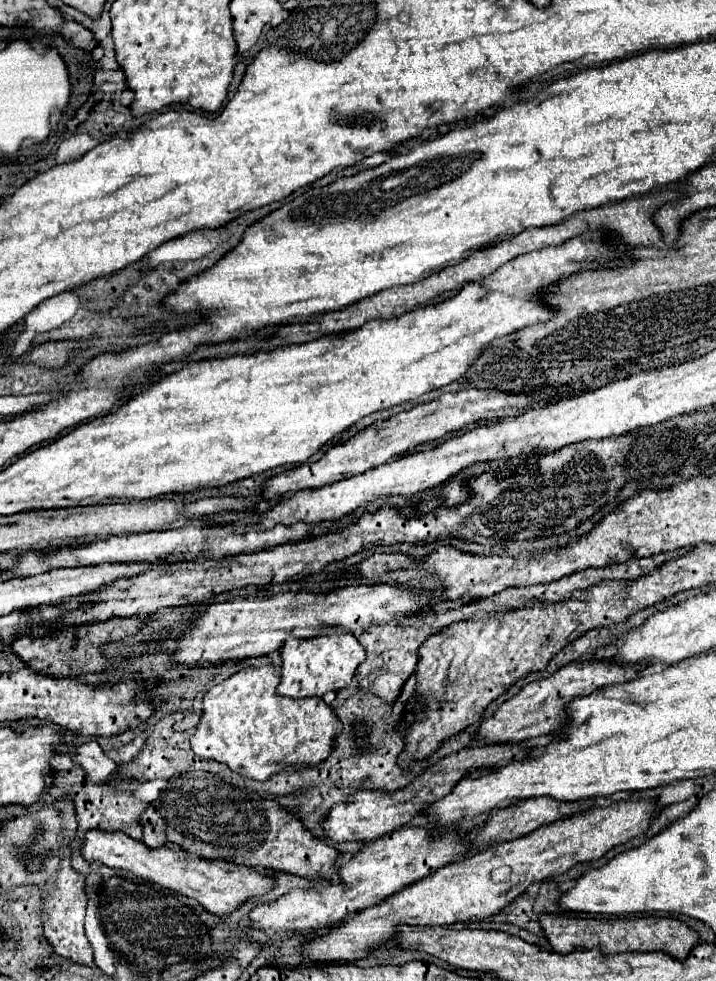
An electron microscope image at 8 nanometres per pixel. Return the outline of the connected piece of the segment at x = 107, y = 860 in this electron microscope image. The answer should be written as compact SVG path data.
M89 830L83 844L83 858L89 862L99 860L101 864L109 868L129 870L143 880L155 882L163 888L171 888L187 898L197 900L207 912L213 912L217 916L223 916L223 914L229 916L231 912L239 908L239 904L245 904L251 898L257 900L275 886L275 880L271 876L257 872L249 866L239 866L239 864L231 864L223 860L203 860L195 854L183 852L177 844L165 844L163 848L153 850L123 832Z

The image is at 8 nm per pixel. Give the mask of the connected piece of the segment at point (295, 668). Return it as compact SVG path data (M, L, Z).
M329 628L323 636L317 636L313 640L285 640L285 646L281 648L281 660L283 678L277 686L277 694L287 698L307 698L323 696L329 690L337 692L341 688L347 688L357 666L365 660L365 650L345 628Z

